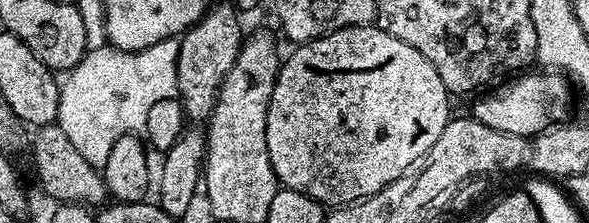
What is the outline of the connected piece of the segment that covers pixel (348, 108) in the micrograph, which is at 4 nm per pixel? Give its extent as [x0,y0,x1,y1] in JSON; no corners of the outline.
[266,25,450,205]

